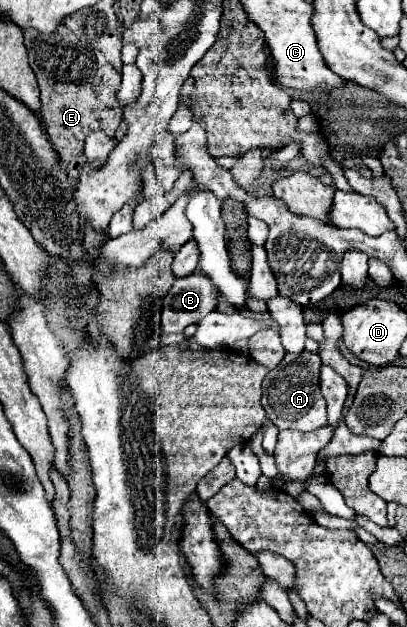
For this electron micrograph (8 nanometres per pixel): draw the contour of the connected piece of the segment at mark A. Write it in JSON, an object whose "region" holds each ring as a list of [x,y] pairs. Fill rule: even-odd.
{"region":[[[286,353],[282,365],[266,375],[262,389],[262,405],[268,419],[278,429],[314,431],[326,425],[326,399],[320,393],[320,367],[322,359],[318,353]]]}

